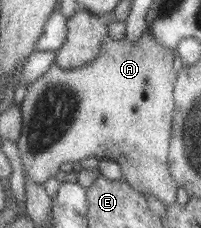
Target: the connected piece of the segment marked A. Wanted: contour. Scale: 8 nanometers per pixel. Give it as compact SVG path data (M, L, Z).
M145 32L137 41L129 41L126 36L118 40L111 38L106 39L106 41L102 43L100 54L93 61L88 61L85 65L77 69L63 70L55 65L44 69L33 79L32 83L27 86L27 89L25 89L27 94L19 105L22 113L22 128L17 145L24 177L28 177L33 183L43 184L59 173L59 167L61 167L63 163L72 161L78 164L78 162L87 157L96 157L99 161L104 159L118 163L122 169L121 179L127 182L135 191L145 196L147 194L152 195L156 200L162 201L166 206L175 203L178 184L170 174L168 159L172 117L174 114L174 97L172 93L176 83L176 72L173 69L174 57L173 50L163 47L153 35Z

